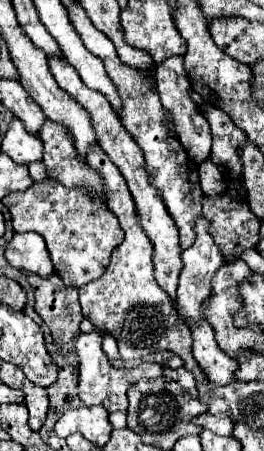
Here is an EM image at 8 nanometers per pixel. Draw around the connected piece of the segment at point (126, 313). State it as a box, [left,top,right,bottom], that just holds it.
[79,147,207,383]

